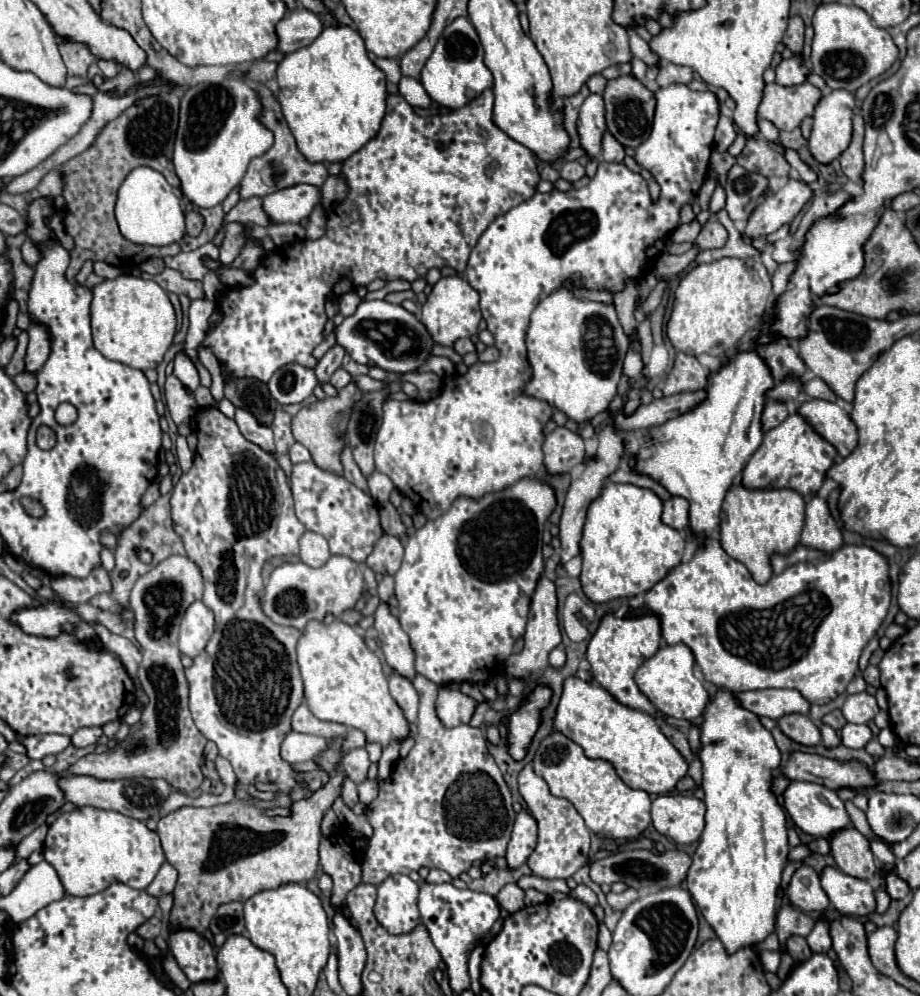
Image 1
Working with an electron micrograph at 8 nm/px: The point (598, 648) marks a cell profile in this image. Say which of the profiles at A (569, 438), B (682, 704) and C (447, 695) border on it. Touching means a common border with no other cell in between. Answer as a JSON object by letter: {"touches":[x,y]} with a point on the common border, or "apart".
{"A":"apart","B":{"touches":[639,687]},"C":"apart"}

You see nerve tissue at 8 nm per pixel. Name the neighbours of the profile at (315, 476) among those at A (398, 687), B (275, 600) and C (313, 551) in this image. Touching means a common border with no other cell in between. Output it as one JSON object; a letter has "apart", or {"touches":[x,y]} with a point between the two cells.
{"A":"apart","B":{"touches":[348,557]},"C":{"touches":[325,539]}}

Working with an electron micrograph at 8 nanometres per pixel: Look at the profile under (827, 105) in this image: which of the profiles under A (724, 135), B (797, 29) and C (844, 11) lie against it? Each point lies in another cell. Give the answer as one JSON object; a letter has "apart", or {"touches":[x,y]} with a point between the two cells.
{"A":"apart","B":"apart","C":{"touches":[842,88]}}

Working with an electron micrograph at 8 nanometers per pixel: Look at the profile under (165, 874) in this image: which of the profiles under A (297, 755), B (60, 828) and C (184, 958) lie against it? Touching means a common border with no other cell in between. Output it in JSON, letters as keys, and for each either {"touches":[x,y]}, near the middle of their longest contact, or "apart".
{"A":"apart","B":{"touches":[155,876]},"C":"apart"}

